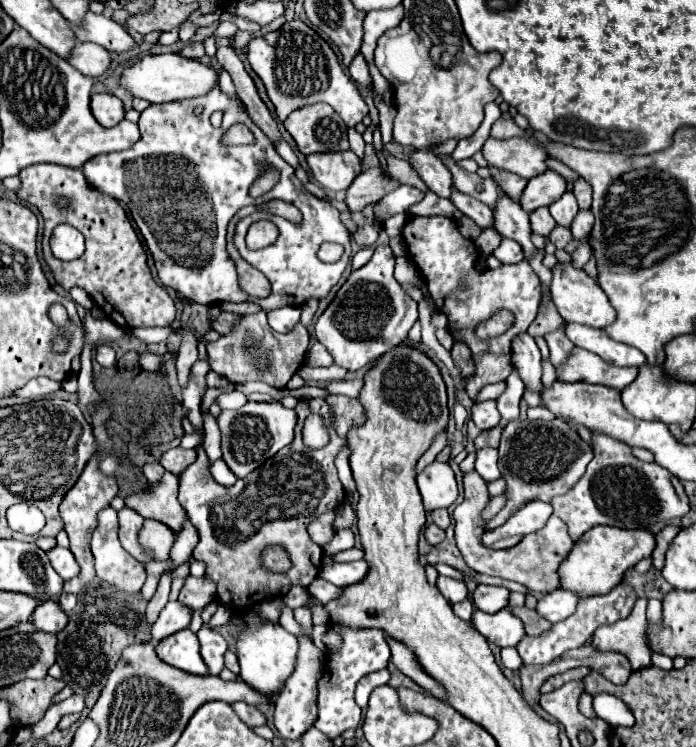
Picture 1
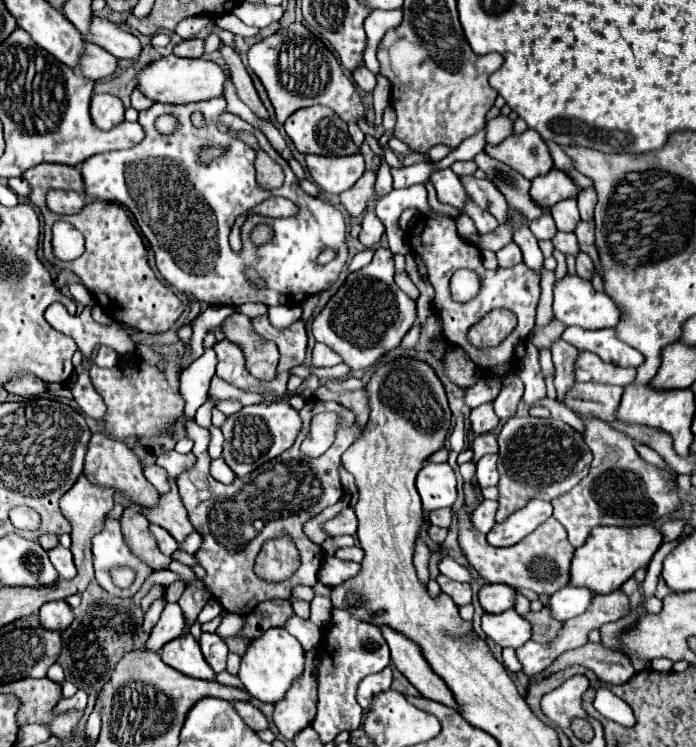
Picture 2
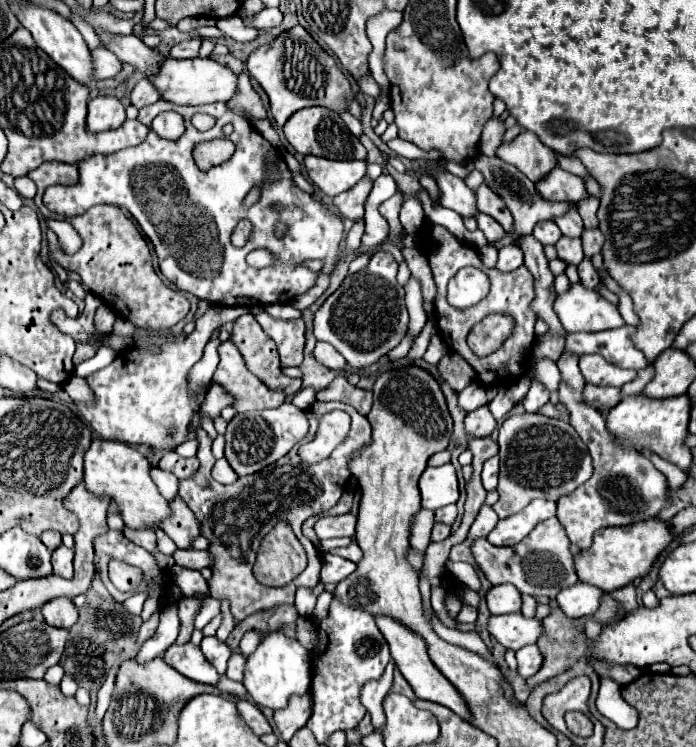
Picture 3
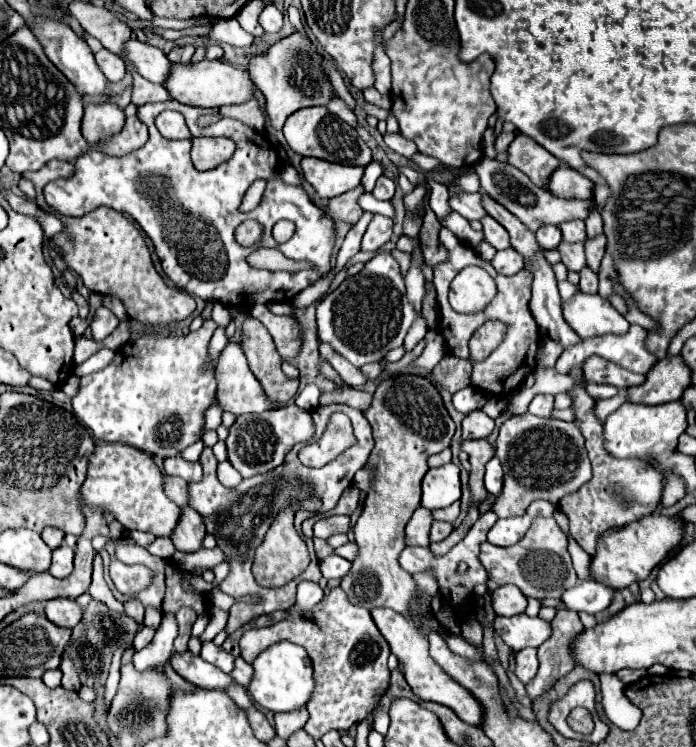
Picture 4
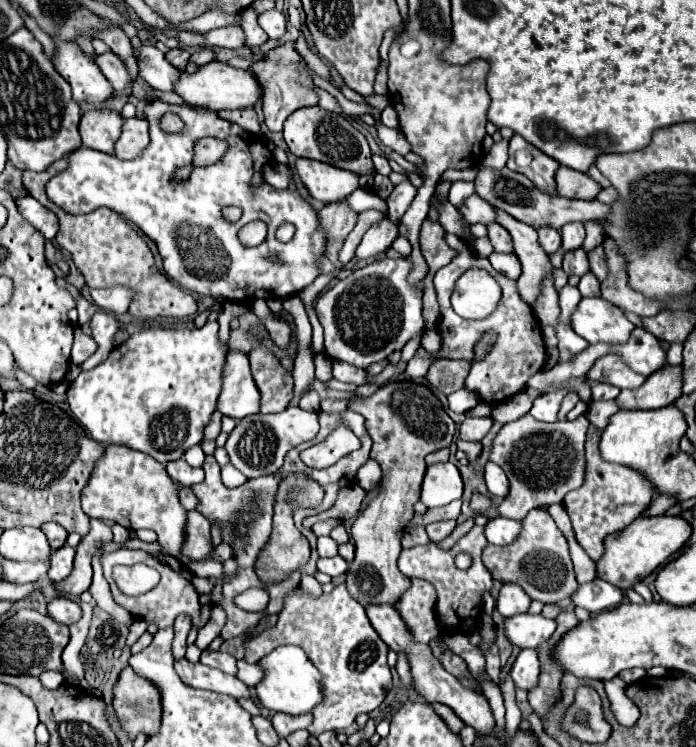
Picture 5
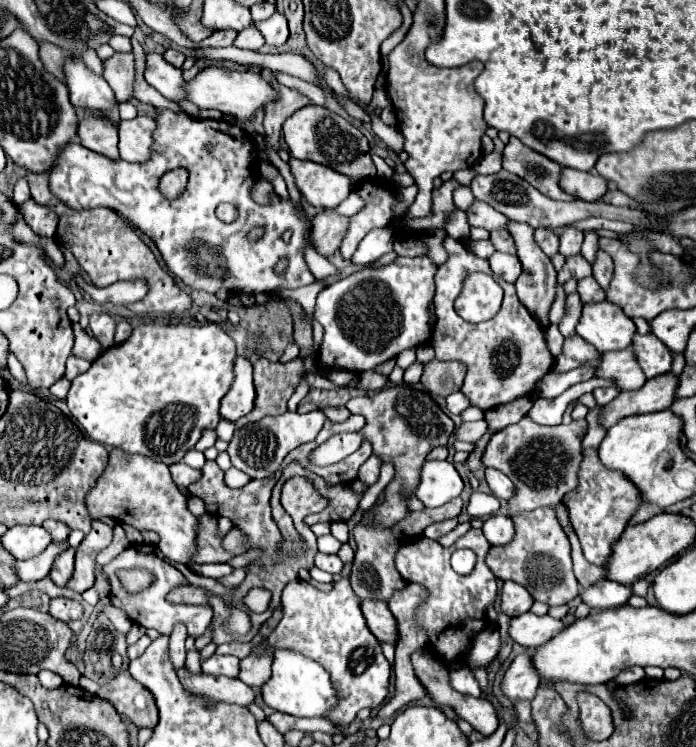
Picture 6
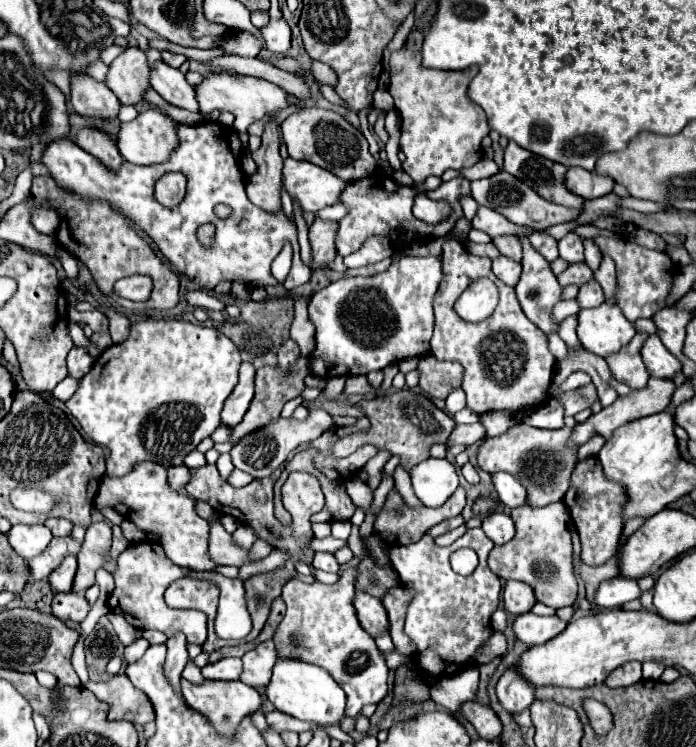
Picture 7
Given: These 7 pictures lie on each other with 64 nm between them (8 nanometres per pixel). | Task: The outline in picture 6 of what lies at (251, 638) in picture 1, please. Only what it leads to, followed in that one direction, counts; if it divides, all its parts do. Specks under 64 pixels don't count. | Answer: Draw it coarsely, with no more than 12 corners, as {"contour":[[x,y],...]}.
{"contour":[[274,650],[262,686],[270,708],[326,718],[340,700],[328,672]]}

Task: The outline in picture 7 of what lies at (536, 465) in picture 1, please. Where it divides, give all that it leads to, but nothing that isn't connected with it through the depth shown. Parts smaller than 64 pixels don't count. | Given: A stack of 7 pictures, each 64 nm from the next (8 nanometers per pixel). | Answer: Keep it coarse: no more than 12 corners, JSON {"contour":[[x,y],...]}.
{"contour":[[512,426],[484,438],[494,468],[528,490],[528,506],[564,498],[576,450],[572,428]]}

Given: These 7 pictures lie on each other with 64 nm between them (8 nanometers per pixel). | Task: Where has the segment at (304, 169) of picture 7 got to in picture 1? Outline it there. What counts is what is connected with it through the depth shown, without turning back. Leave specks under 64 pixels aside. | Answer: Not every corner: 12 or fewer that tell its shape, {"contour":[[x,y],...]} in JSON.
{"contour":[[348,152],[310,154],[314,180],[332,192],[346,190],[362,172]]}

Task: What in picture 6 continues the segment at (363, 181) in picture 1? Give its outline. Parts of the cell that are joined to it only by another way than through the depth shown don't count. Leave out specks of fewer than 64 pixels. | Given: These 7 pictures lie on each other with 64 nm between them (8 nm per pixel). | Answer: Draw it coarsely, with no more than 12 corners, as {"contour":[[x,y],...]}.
{"contour":[[316,214],[310,240],[320,256],[330,258],[342,242],[348,218]]}

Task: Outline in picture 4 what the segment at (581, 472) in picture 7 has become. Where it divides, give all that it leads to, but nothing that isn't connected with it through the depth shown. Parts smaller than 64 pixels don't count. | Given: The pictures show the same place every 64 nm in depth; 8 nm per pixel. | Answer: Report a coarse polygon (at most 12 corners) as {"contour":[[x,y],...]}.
{"contour":[[582,384],[570,390],[592,480],[560,500],[572,538],[600,534],[652,514],[662,476],[602,448]]}

